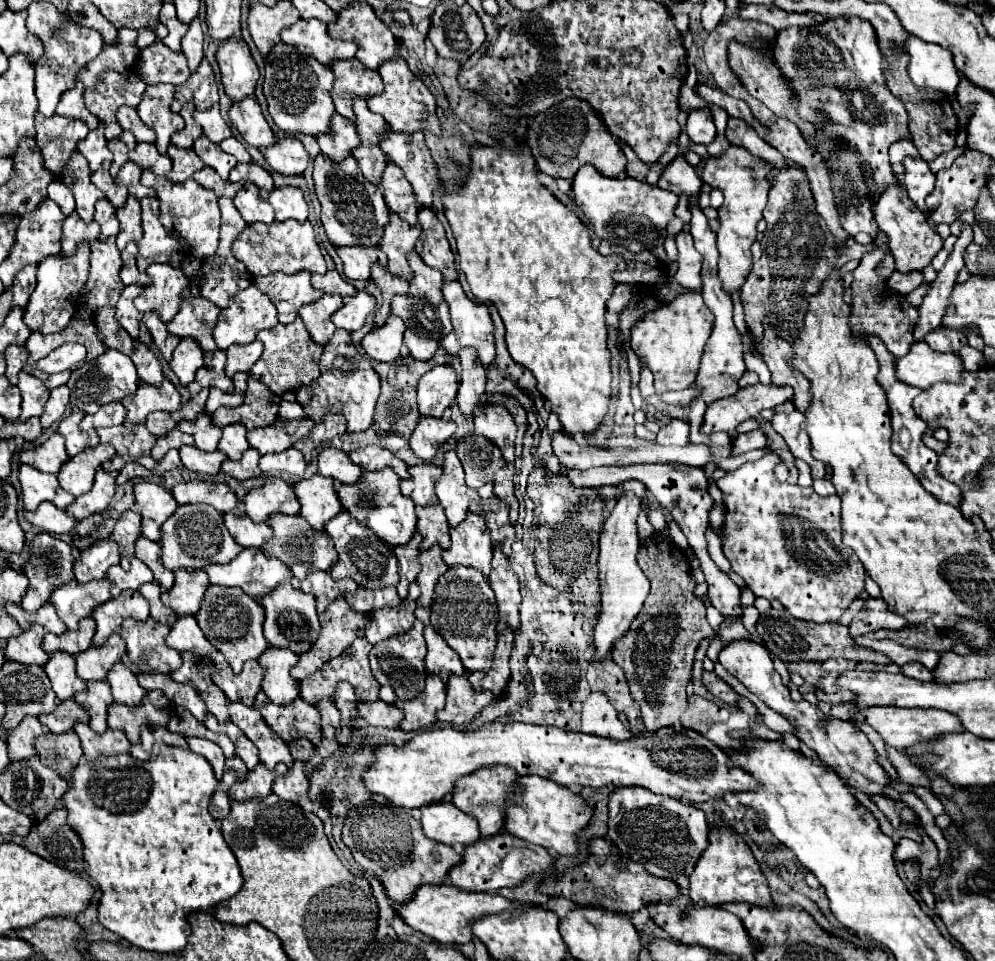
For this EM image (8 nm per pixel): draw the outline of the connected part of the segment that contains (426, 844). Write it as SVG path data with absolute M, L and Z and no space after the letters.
M391 803L357 805L349 809L343 821L341 839L353 853L353 859L365 871L375 873L395 905L409 901L423 883L443 883L451 865L461 861L461 855L453 847L427 839L421 831L421 823L413 819L407 809Z

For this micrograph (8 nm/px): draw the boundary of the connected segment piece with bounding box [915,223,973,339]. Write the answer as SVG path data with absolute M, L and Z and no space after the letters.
M961 225L961 235L949 255L949 259L945 261L945 265L941 267L941 271L937 273L937 279L931 283L931 289L927 291L927 295L923 297L923 303L919 305L919 325L915 325L915 339L923 339L927 331L935 329L941 325L947 305L949 305L949 293L955 287L955 279L957 273L963 269L963 253L967 249L967 245L973 241L973 231L971 225Z

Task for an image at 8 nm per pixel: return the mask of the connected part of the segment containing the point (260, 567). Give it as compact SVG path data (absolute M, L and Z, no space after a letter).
M245 547L243 553L227 565L207 565L205 571L211 583L237 585L255 599L273 591L279 583L295 583L291 571L277 557L267 557L255 547Z

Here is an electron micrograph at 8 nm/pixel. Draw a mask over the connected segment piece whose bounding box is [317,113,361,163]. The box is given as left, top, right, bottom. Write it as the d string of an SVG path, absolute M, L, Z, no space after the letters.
M333 113L331 117L331 133L319 135L317 141L319 141L321 153L335 163L343 161L361 143L355 131L355 125L345 117L341 117L339 113Z

